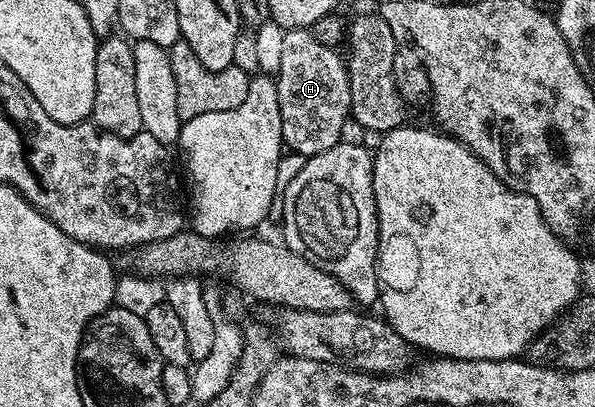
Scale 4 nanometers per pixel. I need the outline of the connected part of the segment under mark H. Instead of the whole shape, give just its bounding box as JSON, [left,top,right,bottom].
[275,29,351,157]

